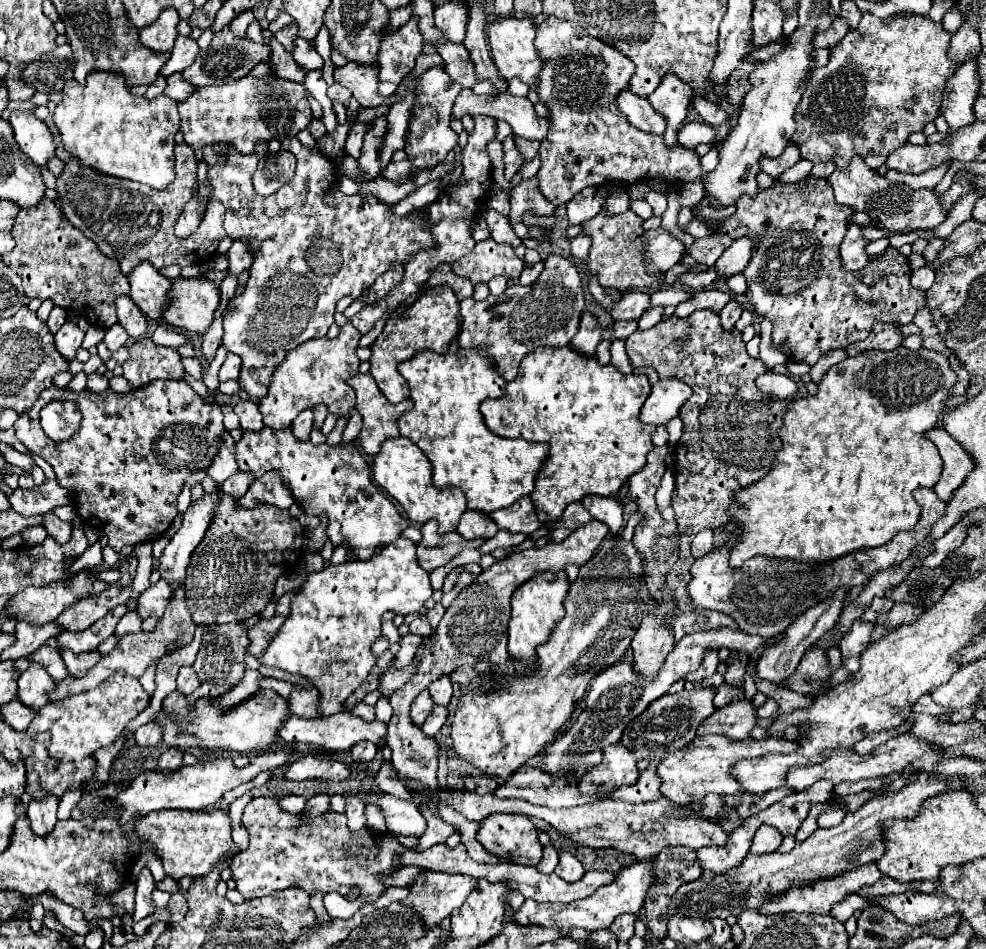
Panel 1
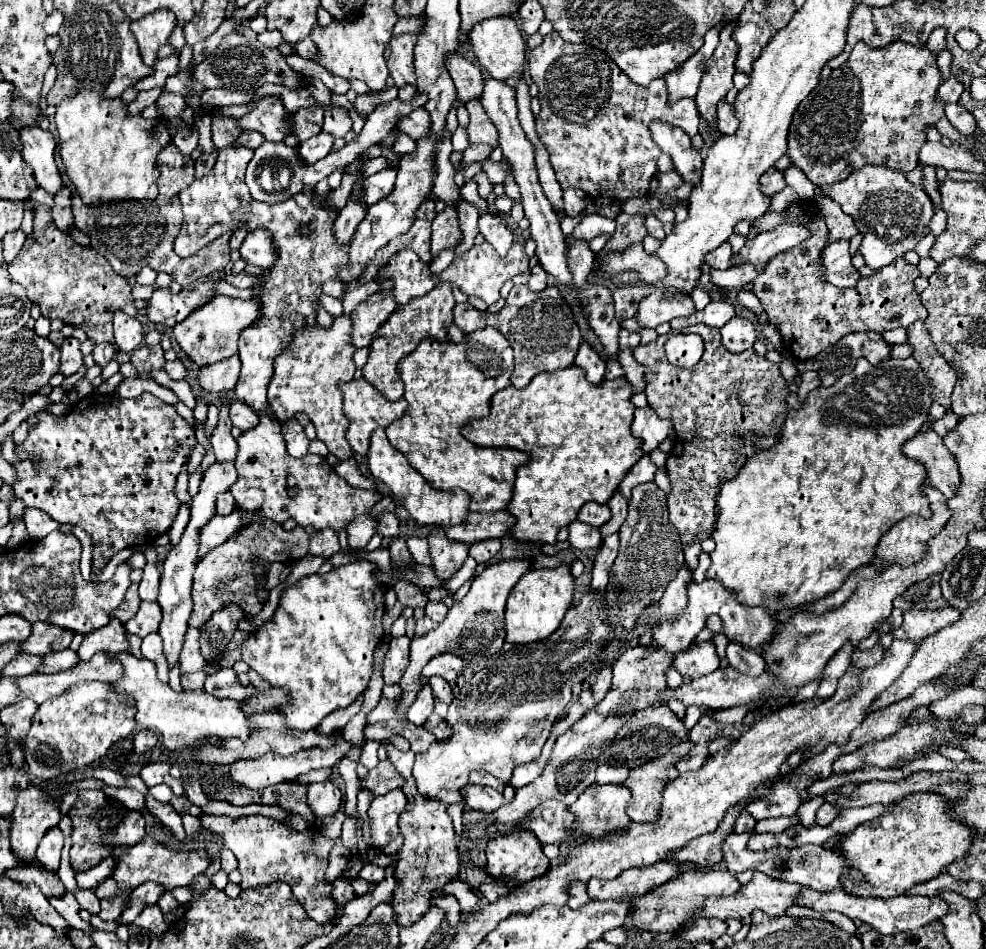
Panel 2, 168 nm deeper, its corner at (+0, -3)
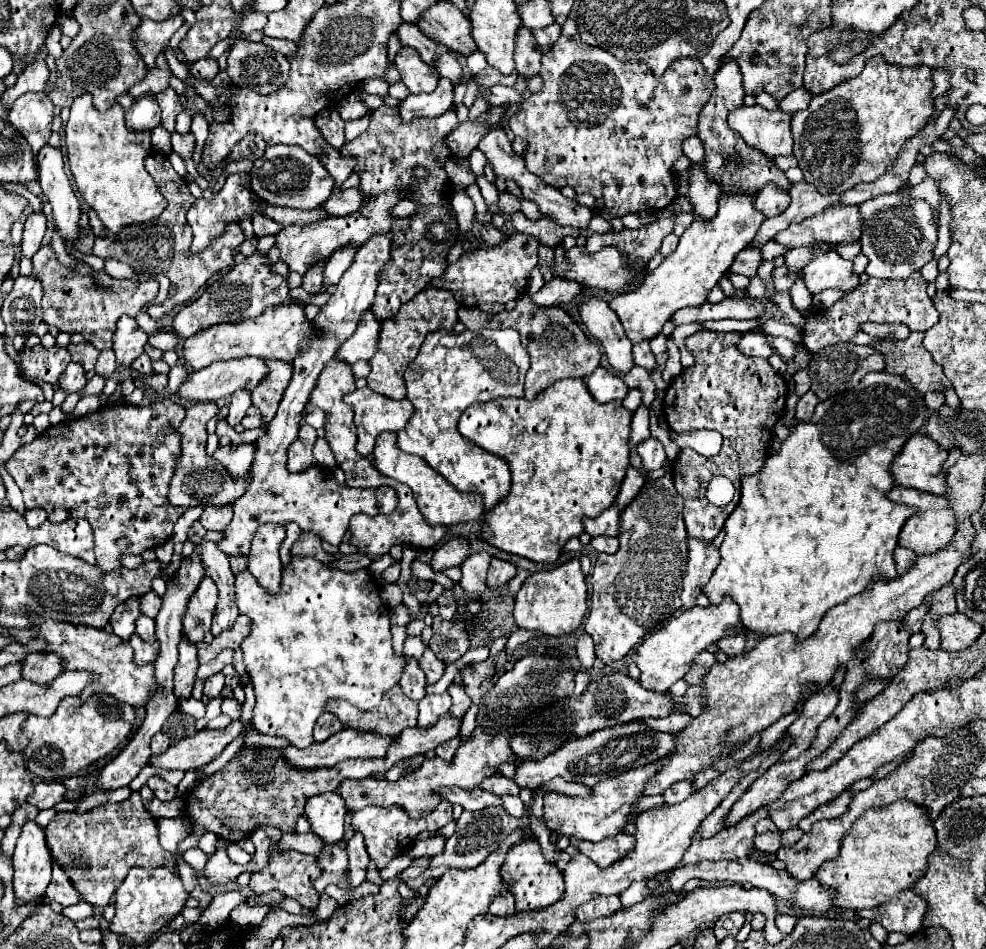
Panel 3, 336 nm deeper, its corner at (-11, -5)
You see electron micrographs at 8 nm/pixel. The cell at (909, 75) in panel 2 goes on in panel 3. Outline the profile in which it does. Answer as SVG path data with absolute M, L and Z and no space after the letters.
M881 55L871 57L863 71L847 79L833 89L817 95L811 99L809 107L803 111L797 111L793 115L793 139L795 139L795 157L799 163L799 169L803 171L803 177L807 183L813 183L823 193L841 193L857 183L875 181L881 175L885 175L899 151L903 149L905 141L913 137L933 115L935 111L935 99L933 99L933 77L929 67L895 67L887 65Z

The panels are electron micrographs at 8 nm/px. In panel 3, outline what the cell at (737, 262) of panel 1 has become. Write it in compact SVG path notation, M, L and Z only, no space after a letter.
M833 205L801 223L789 225L775 235L779 245L795 249L811 243L853 243L861 235L861 215L857 207Z

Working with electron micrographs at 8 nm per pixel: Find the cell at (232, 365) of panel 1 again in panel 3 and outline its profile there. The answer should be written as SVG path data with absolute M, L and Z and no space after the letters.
M243 357L235 361L223 361L195 371L179 387L179 397L193 401L219 401L233 395L237 389L255 389L267 375L263 359Z

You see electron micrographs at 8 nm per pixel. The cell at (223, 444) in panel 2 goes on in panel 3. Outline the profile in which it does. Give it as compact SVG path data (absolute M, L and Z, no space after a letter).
M243 389L243 391L235 391L235 393L231 395L227 423L229 423L231 427L239 425L241 419L243 419L243 415L245 415L245 411L247 411L249 407L251 407L251 393L245 391L245 389Z

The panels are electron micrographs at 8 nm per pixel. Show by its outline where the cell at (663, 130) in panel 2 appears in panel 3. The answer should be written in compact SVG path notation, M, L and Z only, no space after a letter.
M691 163L689 167L689 201L697 217L711 219L717 213L721 189L713 179L707 179L701 163Z

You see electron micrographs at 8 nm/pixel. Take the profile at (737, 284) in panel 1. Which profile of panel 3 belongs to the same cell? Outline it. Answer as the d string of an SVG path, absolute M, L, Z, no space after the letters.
M775 337L775 339L771 341L771 345L773 345L773 349L775 349L781 357L785 357L785 359L793 359L793 357L795 357L795 345L793 345L793 341L789 341L789 339L785 339L785 337Z

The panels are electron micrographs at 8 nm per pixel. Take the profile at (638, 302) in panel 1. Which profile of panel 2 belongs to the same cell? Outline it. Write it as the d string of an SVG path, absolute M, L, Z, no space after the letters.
M658 289L640 303L640 313L636 315L636 321L654 329L656 325L670 323L676 317L688 317L694 311L696 307L690 296L681 293L665 296L663 291Z

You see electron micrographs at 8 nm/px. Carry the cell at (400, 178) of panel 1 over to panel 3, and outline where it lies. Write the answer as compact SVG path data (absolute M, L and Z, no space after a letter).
M347 189L331 193L323 207L327 209L329 215L351 215L359 211L359 207L363 207L363 201L367 201L367 197L359 189Z

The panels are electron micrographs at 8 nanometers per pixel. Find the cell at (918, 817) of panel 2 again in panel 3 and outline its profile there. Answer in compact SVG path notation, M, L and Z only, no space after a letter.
M899 799L885 809L871 809L859 817L857 823L853 823L853 829L849 835L841 841L839 857L833 861L825 861L817 871L815 877L825 887L837 889L835 905L843 909L873 909L881 903L889 903L889 899L897 899L903 889L911 889L913 883L917 883L923 873L927 871L927 857L937 847L937 835L933 829L931 819L927 819L927 811L919 807L917 803L911 803L911 799Z

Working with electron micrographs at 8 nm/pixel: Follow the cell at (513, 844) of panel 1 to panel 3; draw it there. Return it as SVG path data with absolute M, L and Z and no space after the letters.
M525 839L511 847L507 853L507 859L501 867L503 881L507 883L507 891L515 897L517 911L531 911L531 909L543 909L553 905L563 897L563 875L557 869L555 863L549 863L537 843L537 839Z

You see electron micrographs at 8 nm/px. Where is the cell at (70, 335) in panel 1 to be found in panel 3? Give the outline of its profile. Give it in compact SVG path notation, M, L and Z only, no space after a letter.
M71 361L67 365L67 369L63 371L61 379L59 379L59 385L67 391L67 393L73 393L73 391L81 391L87 383L87 377L85 377L85 369L81 363L75 363Z

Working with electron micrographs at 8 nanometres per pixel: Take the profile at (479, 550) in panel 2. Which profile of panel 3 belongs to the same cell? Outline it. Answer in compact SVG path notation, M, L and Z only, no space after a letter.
M493 557L489 571L487 571L487 585L501 585L501 583L509 581L511 577L515 577L515 565Z

